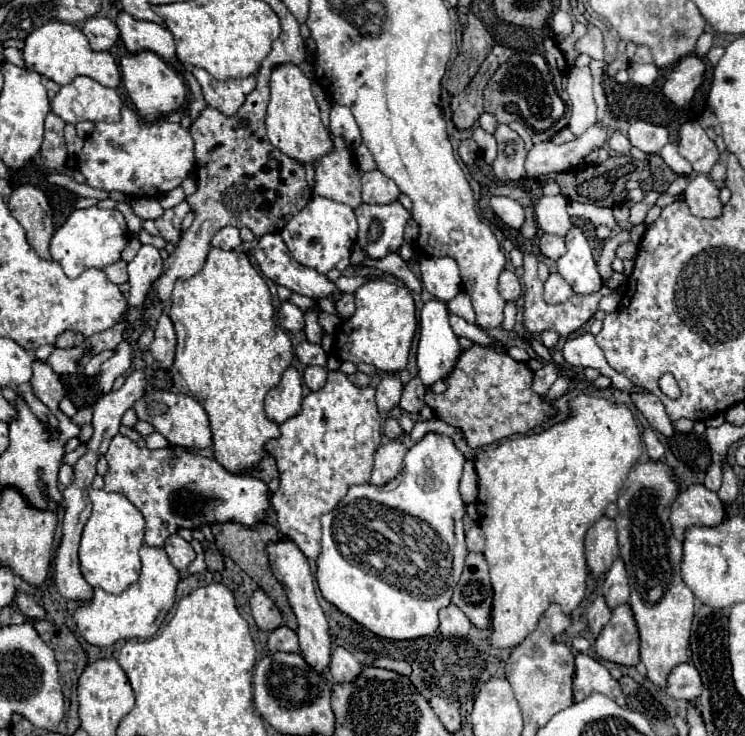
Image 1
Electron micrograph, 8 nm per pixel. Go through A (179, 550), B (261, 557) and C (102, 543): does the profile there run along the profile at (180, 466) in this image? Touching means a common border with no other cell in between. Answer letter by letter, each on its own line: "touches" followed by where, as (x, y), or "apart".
A: touches (167, 538)
B: touches (238, 523)
C: touches (135, 506)

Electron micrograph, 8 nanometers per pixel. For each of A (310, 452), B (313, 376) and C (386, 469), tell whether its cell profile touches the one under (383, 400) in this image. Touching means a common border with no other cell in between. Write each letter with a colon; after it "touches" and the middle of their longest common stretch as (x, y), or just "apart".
A: touches (375, 401)
B: apart
C: apart

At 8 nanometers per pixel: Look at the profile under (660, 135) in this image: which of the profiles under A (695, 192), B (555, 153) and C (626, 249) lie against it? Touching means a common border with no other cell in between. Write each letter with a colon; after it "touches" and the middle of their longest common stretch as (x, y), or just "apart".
A: apart
B: apart
C: apart

